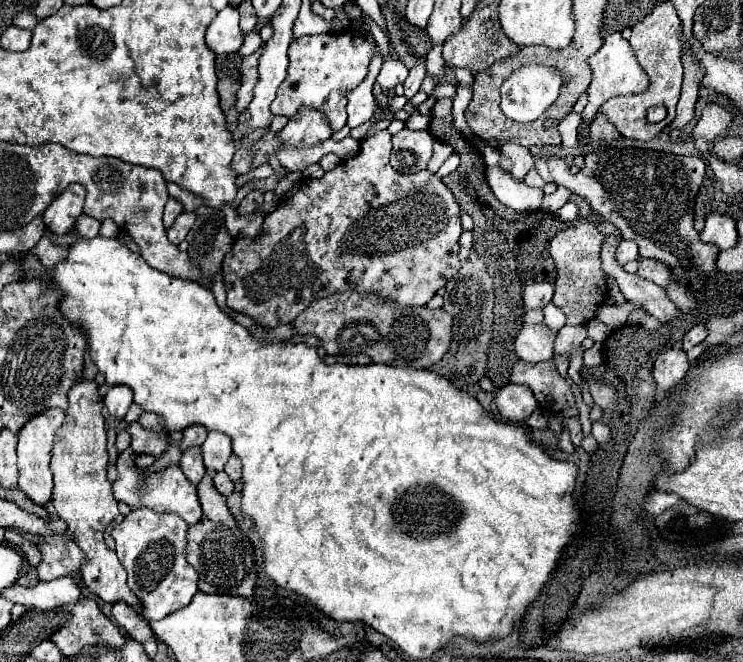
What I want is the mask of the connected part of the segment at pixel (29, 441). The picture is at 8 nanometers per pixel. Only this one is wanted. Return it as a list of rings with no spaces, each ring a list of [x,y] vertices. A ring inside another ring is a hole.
[[[48,408],[36,416],[32,416],[18,432],[18,486],[26,492],[34,502],[46,506],[52,496],[52,472],[50,472],[50,452],[56,440],[56,430],[64,422],[64,410]]]

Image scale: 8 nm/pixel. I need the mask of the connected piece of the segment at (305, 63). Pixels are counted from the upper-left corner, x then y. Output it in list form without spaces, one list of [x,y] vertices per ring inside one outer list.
[[[354,28],[294,39],[288,49],[287,76],[278,86],[276,100],[270,106],[272,114],[292,118],[300,108],[308,106],[320,110],[328,118],[332,132],[338,132],[346,126],[346,92],[354,90],[366,78],[368,64],[376,52],[374,48],[376,42]]]

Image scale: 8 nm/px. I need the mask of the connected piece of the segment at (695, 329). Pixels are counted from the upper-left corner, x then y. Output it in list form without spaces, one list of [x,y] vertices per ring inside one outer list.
[[[696,324],[696,326],[692,326],[692,328],[684,334],[684,338],[682,338],[682,342],[684,342],[684,350],[690,350],[690,348],[694,348],[696,344],[704,342],[706,336],[708,336],[708,330],[706,330],[704,324]]]

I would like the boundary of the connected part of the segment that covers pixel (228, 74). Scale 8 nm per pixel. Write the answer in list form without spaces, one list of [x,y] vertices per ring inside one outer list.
[[[238,52],[216,56],[216,76],[218,76],[218,96],[222,98],[222,112],[226,116],[228,130],[234,132],[238,126],[238,114],[234,108],[236,102],[236,86],[240,86],[240,62],[242,56]]]

